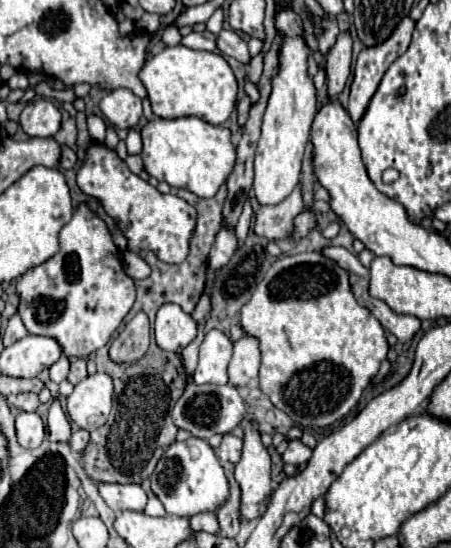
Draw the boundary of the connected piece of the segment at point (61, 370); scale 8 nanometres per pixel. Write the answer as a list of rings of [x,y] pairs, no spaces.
[[[61,356],[53,366],[51,366],[51,380],[53,382],[61,382],[61,380],[65,380],[67,378],[67,374],[69,374],[69,360],[67,360],[67,356]]]

